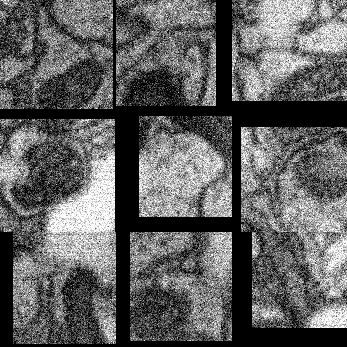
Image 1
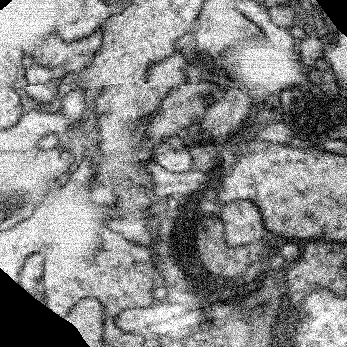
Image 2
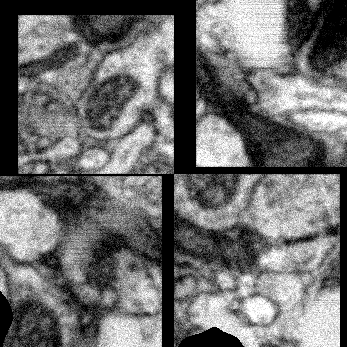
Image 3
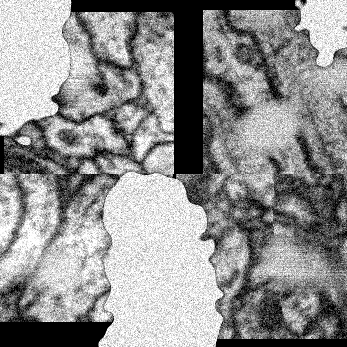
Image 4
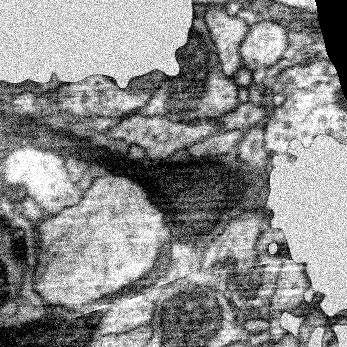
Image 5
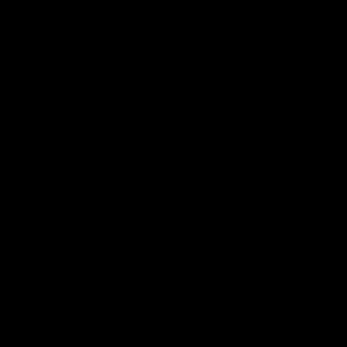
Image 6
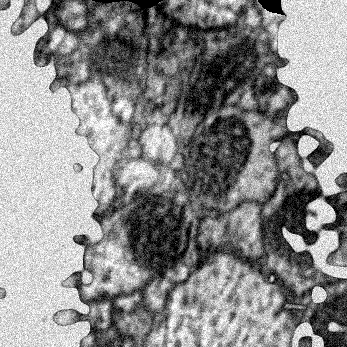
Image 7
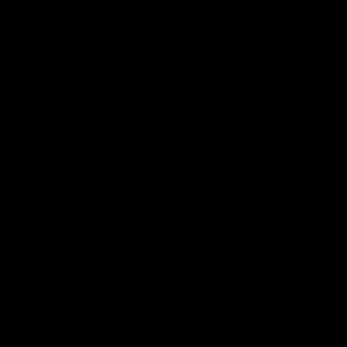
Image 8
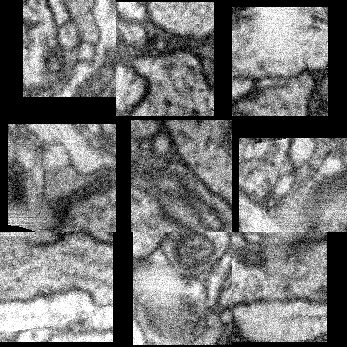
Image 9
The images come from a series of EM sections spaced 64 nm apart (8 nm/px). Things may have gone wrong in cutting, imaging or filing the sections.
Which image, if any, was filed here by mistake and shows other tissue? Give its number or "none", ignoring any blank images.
7

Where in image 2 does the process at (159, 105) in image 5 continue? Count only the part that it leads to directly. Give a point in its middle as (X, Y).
(14, 201)

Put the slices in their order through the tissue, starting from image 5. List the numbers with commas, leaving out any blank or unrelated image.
5, 3, 1, 2, 9, 4

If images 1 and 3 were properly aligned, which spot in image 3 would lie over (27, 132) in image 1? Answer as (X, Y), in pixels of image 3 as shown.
(67, 145)

